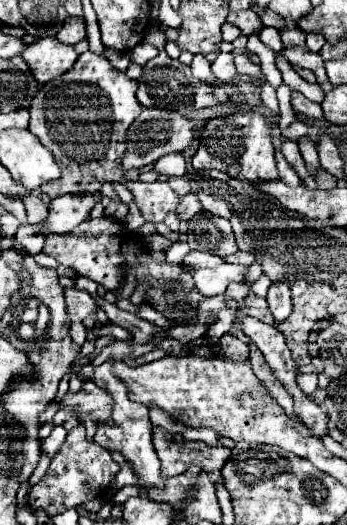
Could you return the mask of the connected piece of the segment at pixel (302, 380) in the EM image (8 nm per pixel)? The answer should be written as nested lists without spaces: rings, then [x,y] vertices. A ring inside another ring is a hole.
[[[299,374],[297,384],[305,394],[313,394],[317,390],[317,374]]]

